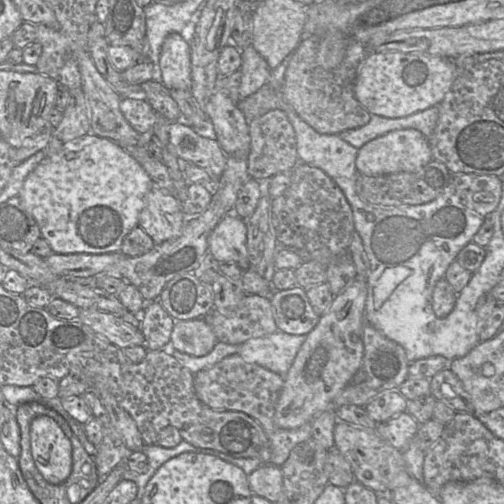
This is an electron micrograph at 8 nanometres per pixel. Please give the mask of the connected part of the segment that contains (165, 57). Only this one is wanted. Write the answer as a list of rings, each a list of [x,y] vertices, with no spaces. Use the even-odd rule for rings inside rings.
[[[170,33],[163,41],[158,61],[158,78],[168,89],[190,90],[190,45],[178,33]]]

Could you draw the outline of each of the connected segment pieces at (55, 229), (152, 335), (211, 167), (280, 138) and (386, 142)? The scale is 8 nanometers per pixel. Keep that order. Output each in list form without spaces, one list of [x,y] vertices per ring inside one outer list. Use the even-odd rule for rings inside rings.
[[[88,133],[73,141],[68,142],[59,152],[46,156],[26,177],[23,186],[19,192],[19,197],[24,203],[28,212],[34,217],[37,222],[41,236],[50,245],[51,249],[56,254],[107,254],[119,252],[125,236],[139,223],[139,215],[146,205],[147,196],[152,188],[153,183],[141,166],[141,164],[128,152],[126,152],[118,143],[111,139],[97,136],[93,133]]]
[[[159,300],[147,302],[140,314],[140,331],[148,350],[162,350],[170,341],[175,320],[167,313]]]
[[[183,120],[170,123],[169,149],[175,155],[205,169],[219,179],[226,169],[227,155],[213,136],[201,136]]]
[[[274,109],[249,122],[250,152],[248,173],[255,180],[269,180],[273,176],[292,171],[299,163],[295,130],[286,115]]]
[[[402,129],[379,136],[358,149],[356,169],[367,176],[417,172],[432,160],[428,138],[416,129]]]

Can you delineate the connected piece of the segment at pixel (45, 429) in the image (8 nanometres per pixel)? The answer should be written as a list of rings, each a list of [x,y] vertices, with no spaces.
[[[41,415],[33,420],[31,450],[34,463],[47,482],[61,484],[70,476],[73,466],[72,443],[50,416]]]

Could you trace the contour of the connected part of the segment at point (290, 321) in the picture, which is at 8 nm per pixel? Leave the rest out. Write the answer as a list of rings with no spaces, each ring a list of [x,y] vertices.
[[[302,287],[274,291],[270,295],[270,301],[279,331],[307,335],[320,319],[307,297],[306,289]]]

